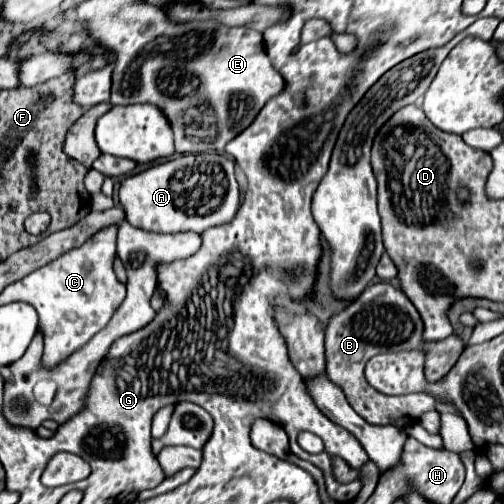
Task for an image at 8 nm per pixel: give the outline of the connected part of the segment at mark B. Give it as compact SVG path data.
M376 283L368 287L344 311L330 317L324 329L324 337L326 337L326 375L328 379L332 379L332 383L340 385L352 409L368 423L394 425L400 429L418 423L422 413L432 411L434 397L428 395L426 391L398 395L398 397L390 397L390 395L376 391L374 387L368 385L364 377L364 365L368 363L368 359L378 353L386 353L386 351L420 349L426 353L426 361L424 361L426 379L428 383L436 383L452 369L452 365L458 361L460 351L464 347L462 339L456 335L442 339L442 341L424 343L422 341L422 321L420 321L416 307L408 301L408 297L400 289L394 289L390 283Z

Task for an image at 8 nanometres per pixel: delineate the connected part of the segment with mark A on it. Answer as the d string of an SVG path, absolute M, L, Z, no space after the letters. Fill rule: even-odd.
M220 153L186 155L154 165L138 175L126 177L120 185L120 203L126 221L144 231L204 233L210 227L228 223L240 207L240 189L234 177L234 161Z

